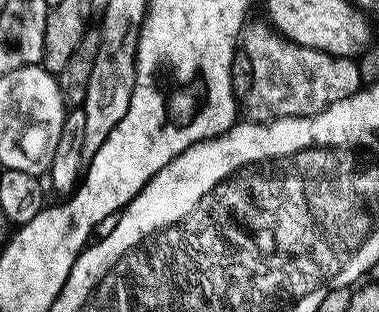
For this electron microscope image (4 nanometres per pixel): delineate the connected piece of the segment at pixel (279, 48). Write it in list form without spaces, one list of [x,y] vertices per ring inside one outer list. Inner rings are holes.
[[[248,24],[242,31],[242,53],[250,56],[254,68],[254,84],[242,99],[242,114],[247,121],[267,124],[280,118],[312,118],[361,89],[359,68],[353,59],[299,46],[264,26]]]

